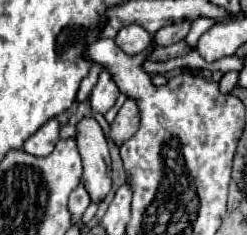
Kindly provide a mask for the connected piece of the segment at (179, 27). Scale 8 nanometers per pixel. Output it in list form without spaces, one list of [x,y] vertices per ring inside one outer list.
[[[182,21],[182,23],[176,23],[172,27],[162,27],[154,33],[154,49],[158,47],[166,47],[166,45],[172,45],[180,39],[184,39],[190,31],[190,21]]]

